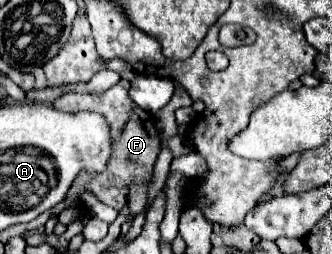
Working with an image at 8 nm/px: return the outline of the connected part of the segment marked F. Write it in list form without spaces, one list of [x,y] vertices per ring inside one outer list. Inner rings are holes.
[[[120,80],[116,86],[106,90],[102,96],[86,96],[86,94],[82,96],[82,94],[70,92],[70,94],[64,94],[58,100],[54,100],[54,108],[62,110],[62,112],[82,112],[82,110],[100,112],[108,120],[108,128],[112,132],[112,156],[108,160],[108,168],[104,168],[104,172],[98,172],[96,176],[84,172],[84,176],[80,176],[74,182],[74,186],[70,190],[70,200],[78,198],[78,192],[82,188],[90,188],[98,200],[102,200],[104,204],[108,204],[116,210],[122,210],[126,204],[128,184],[134,180],[144,182],[152,174],[154,162],[160,152],[160,140],[156,134],[154,116],[144,112],[136,104],[132,104],[132,100],[128,96],[128,88],[130,88],[130,82]]]

